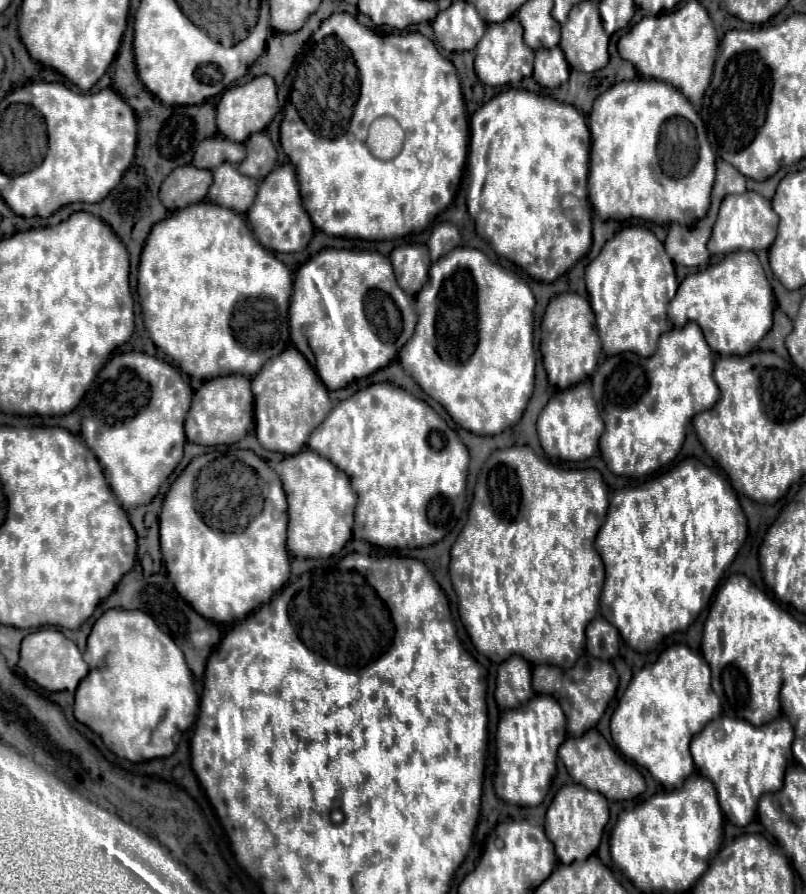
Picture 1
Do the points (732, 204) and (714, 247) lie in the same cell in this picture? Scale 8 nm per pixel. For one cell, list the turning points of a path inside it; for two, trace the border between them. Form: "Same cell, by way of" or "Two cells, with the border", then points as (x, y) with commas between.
Same cell, by way of (719, 240)

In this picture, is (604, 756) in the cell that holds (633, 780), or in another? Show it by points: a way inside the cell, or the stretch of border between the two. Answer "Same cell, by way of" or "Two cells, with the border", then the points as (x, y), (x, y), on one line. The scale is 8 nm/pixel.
Same cell, by way of (622, 766)

